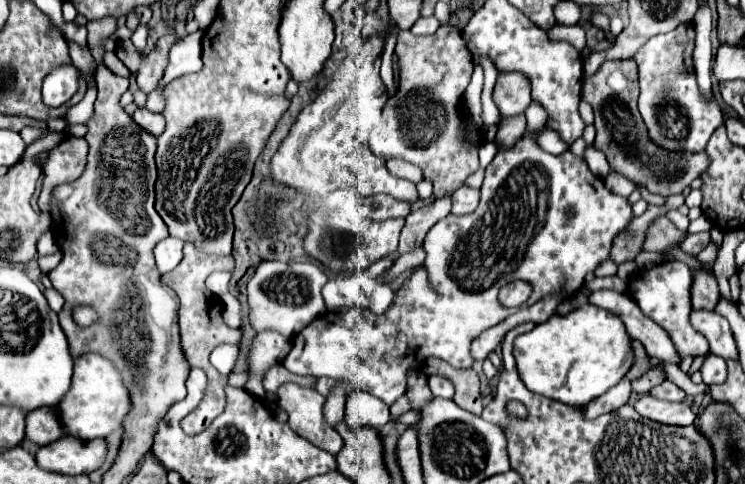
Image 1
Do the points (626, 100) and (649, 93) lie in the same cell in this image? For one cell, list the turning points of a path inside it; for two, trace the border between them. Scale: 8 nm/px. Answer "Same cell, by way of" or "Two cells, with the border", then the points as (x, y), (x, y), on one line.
Two cells, with the border (632, 58), (637, 65), (639, 81), (637, 106), (644, 120), (648, 139), (654, 145), (660, 146), (669, 152), (690, 152), (694, 154), (705, 151)

